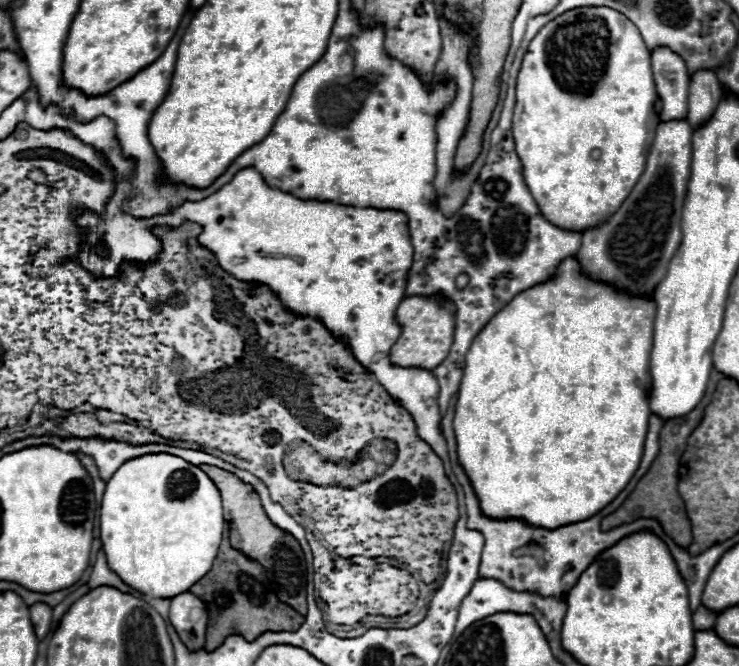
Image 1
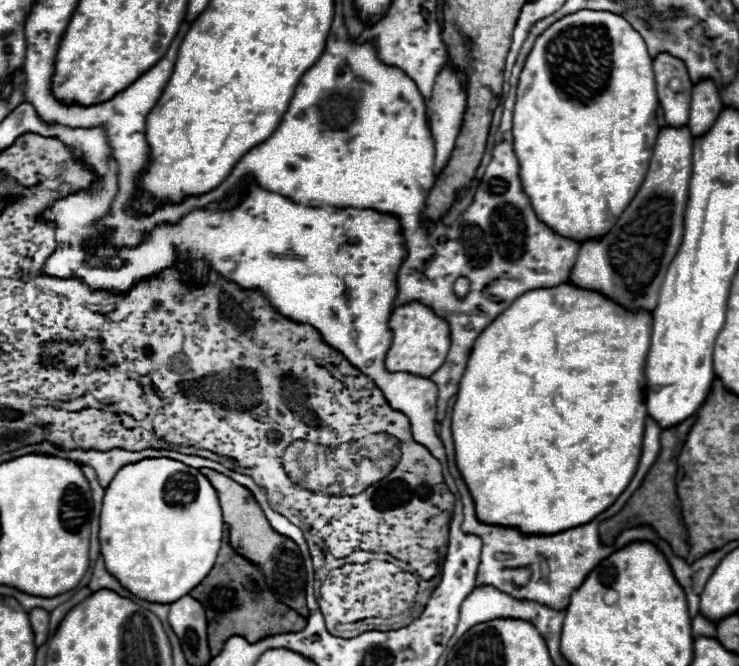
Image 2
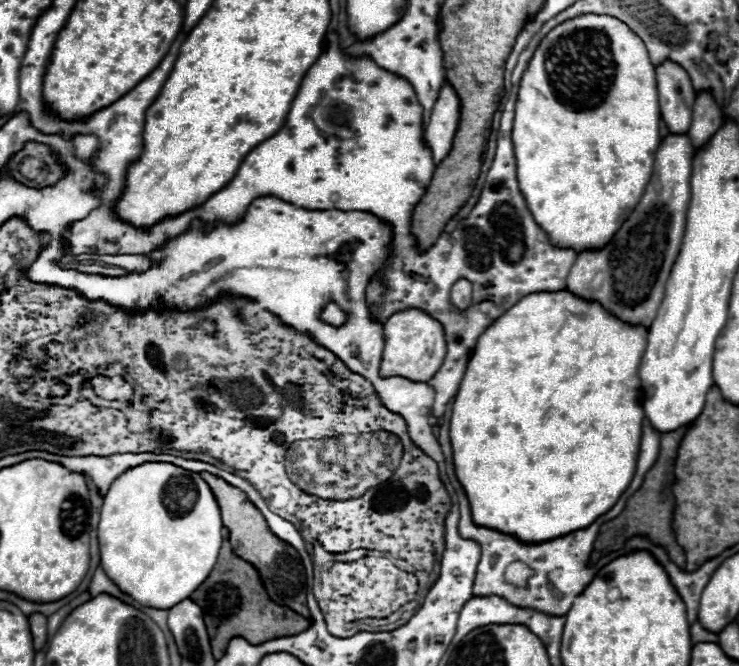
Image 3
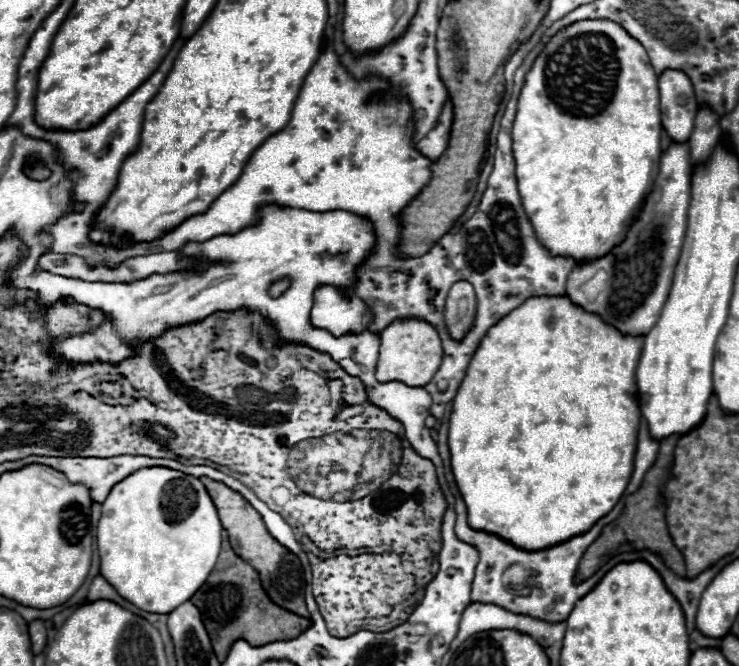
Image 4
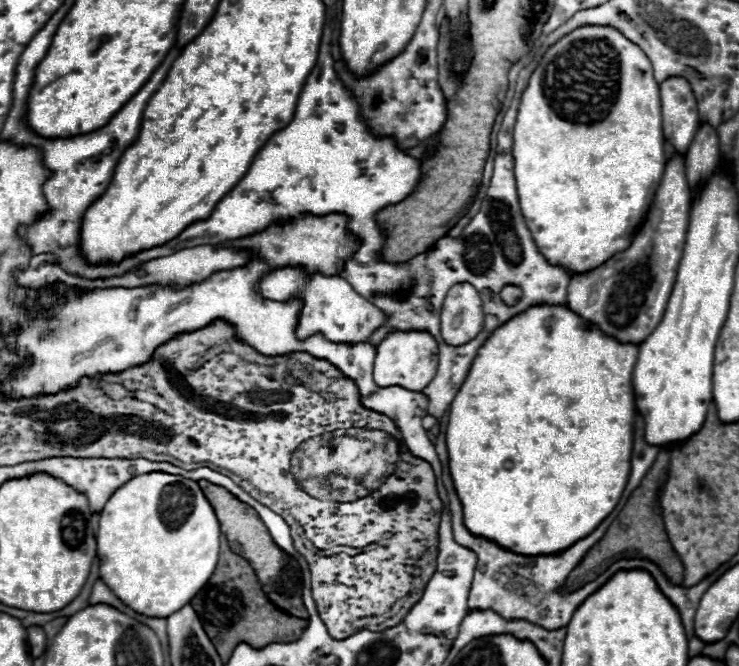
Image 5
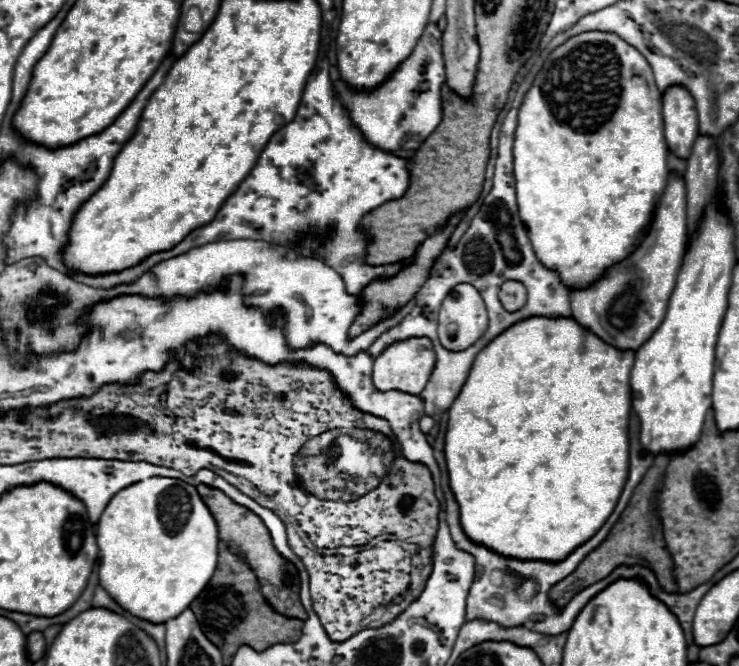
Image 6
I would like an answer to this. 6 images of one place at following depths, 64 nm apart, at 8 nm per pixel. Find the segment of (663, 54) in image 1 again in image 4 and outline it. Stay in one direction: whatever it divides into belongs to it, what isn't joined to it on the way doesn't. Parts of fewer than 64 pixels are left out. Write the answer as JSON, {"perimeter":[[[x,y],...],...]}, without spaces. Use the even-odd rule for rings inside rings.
{"perimeter":[[[664,70],[658,76],[658,88],[664,130],[672,140],[686,142],[692,134],[698,110],[690,78],[680,70]]]}

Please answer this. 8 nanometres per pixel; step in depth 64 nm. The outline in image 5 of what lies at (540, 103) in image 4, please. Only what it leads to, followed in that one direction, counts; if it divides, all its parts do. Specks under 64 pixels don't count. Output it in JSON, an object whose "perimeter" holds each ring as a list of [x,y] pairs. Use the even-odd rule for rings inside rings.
{"perimeter":[[[580,26],[570,34],[562,36],[556,44],[552,44],[542,60],[538,62],[536,70],[532,72],[526,90],[520,98],[520,108],[514,124],[514,176],[518,186],[518,200],[520,210],[528,222],[528,230],[536,240],[536,246],[548,260],[554,264],[564,264],[564,268],[572,270],[572,274],[580,274],[588,268],[596,268],[608,260],[608,256],[628,248],[630,236],[636,226],[644,220],[648,206],[652,204],[652,196],[656,194],[656,186],[660,184],[660,176],[664,172],[666,156],[664,156],[664,134],[662,134],[662,112],[660,112],[660,88],[652,72],[652,64],[642,48],[630,42],[620,30],[612,26]]]}

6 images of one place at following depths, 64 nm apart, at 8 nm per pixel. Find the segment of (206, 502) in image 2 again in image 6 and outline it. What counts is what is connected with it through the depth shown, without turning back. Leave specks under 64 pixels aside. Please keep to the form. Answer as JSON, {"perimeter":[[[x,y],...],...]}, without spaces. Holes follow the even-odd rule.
{"perimeter":[[[154,476],[154,478],[146,478],[146,480],[140,480],[136,484],[130,484],[128,488],[122,488],[116,496],[112,496],[112,500],[108,502],[108,506],[104,508],[102,516],[100,516],[100,522],[98,522],[98,534],[96,534],[96,540],[98,540],[98,560],[100,560],[100,566],[98,566],[98,574],[100,574],[100,586],[124,608],[128,610],[130,614],[138,616],[138,618],[144,618],[148,622],[168,622],[172,616],[178,616],[180,612],[184,612],[184,608],[190,606],[190,602],[204,590],[204,586],[208,584],[208,580],[212,578],[214,570],[216,570],[216,562],[218,562],[218,524],[212,516],[212,512],[208,510],[208,506],[204,504],[204,500],[200,498],[196,486],[192,484],[186,484],[182,482],[180,478],[160,478],[160,476]]]}

